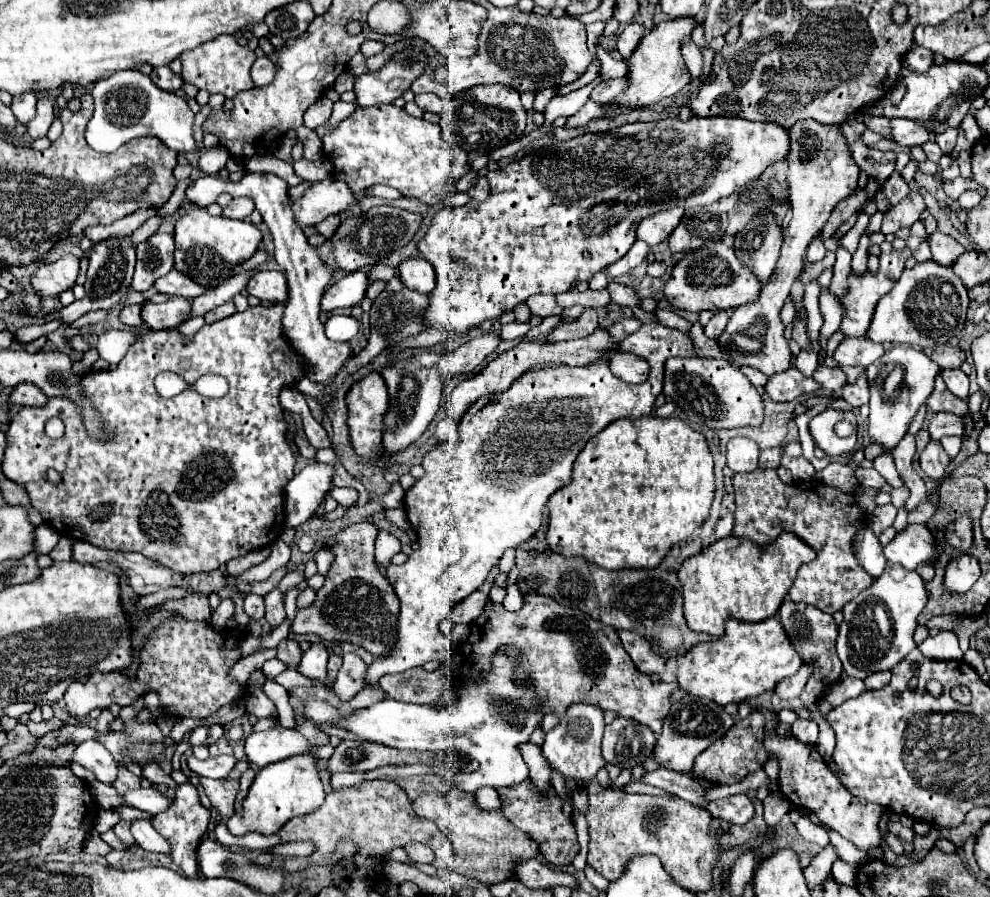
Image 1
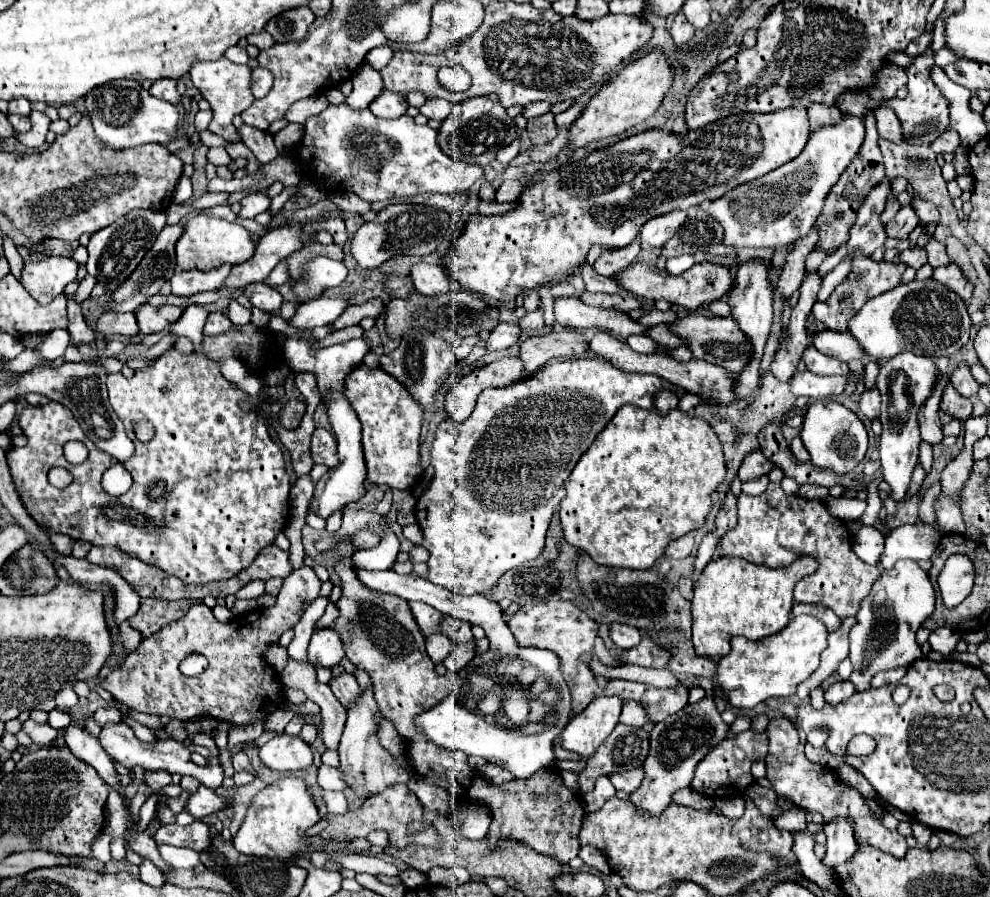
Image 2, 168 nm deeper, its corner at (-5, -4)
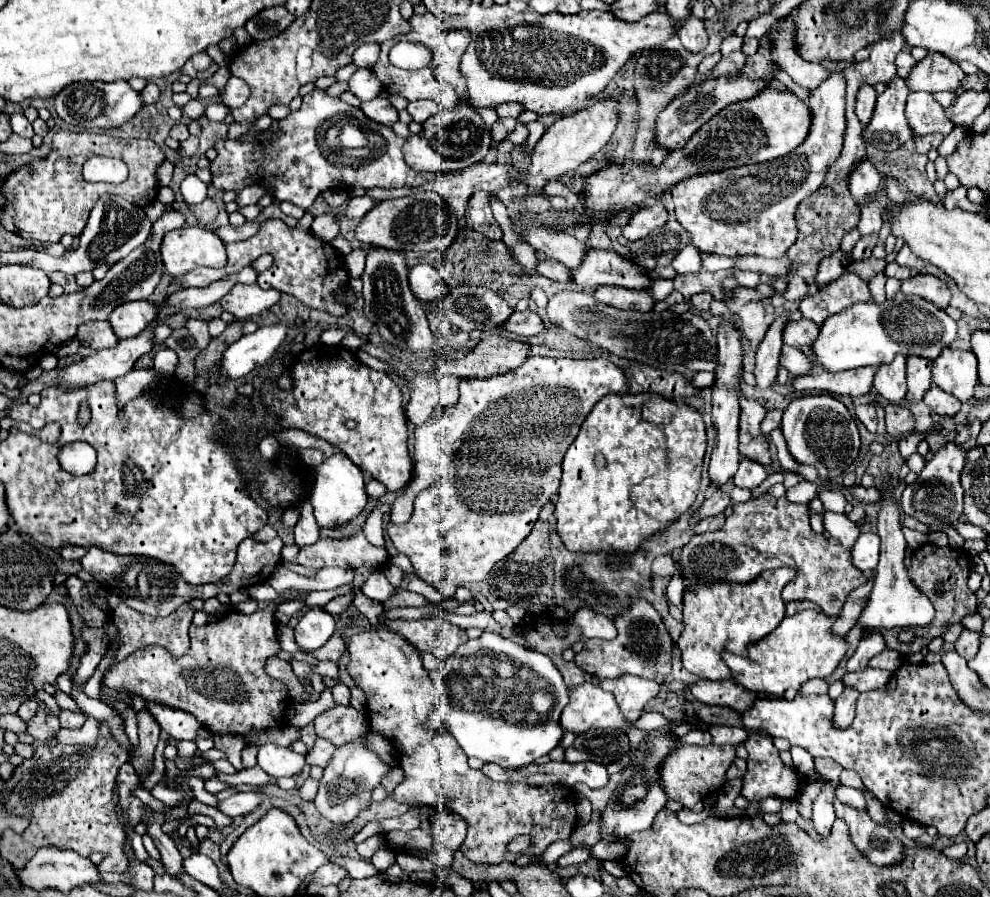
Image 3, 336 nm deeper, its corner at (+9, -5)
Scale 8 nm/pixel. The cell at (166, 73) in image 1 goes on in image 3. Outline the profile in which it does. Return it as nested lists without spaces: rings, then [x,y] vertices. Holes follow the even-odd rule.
[[[147,83],[147,85],[145,85],[145,89],[141,91],[141,97],[143,97],[145,105],[157,103],[157,101],[159,101],[159,95],[161,95],[161,89],[159,89],[155,83]]]

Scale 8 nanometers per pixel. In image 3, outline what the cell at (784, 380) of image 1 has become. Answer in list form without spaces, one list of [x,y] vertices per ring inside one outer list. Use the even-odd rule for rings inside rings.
[[[859,367],[847,371],[819,371],[809,373],[805,377],[795,377],[793,389],[795,391],[823,391],[831,395],[867,395],[871,391],[871,381],[877,367]]]

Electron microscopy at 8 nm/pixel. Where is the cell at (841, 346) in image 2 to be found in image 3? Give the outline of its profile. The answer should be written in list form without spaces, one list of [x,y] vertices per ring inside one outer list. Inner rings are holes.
[[[801,319],[801,321],[789,321],[785,327],[785,345],[791,347],[811,347],[819,337],[819,327],[809,321],[809,319]]]

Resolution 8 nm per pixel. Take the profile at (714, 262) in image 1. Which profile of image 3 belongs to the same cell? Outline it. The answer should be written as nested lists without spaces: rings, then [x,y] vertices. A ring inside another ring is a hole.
[[[605,249],[589,251],[579,271],[571,271],[571,275],[575,285],[581,289],[615,285],[633,291],[649,291],[653,287],[651,277],[641,267],[637,267],[637,263]]]

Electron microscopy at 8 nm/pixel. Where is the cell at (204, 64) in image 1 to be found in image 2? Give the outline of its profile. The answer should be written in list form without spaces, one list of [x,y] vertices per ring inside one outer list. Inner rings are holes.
[[[221,56],[215,62],[195,62],[189,70],[193,84],[201,90],[203,98],[211,104],[213,120],[209,124],[209,132],[225,138],[227,142],[239,142],[239,136],[235,132],[233,118],[247,110],[253,104],[253,94],[251,94],[251,68],[249,66],[239,66],[229,62],[225,56]]]

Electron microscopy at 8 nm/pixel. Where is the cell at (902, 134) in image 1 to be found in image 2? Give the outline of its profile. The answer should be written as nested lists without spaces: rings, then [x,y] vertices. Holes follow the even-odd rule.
[[[879,106],[875,108],[875,120],[877,120],[877,130],[879,136],[885,140],[891,140],[895,144],[903,142],[903,130],[901,130],[901,122],[895,116],[895,112],[887,106]]]

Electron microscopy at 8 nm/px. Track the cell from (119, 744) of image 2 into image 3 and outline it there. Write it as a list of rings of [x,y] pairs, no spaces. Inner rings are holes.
[[[89,717],[81,729],[75,729],[75,731],[59,729],[57,741],[59,743],[77,743],[77,745],[85,745],[85,747],[95,747],[101,739],[99,729],[101,729],[101,723],[93,717]]]

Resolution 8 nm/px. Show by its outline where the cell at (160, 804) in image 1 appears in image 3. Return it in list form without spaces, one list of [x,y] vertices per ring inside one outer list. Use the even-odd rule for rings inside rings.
[[[251,791],[251,793],[235,793],[229,799],[219,801],[215,807],[229,817],[241,817],[241,815],[247,815],[249,811],[253,811],[257,805],[259,805],[257,793]]]

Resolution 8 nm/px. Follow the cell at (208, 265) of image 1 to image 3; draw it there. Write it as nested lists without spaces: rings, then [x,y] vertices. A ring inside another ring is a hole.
[[[183,227],[165,235],[161,257],[167,273],[177,277],[195,267],[223,267],[227,263],[227,249],[215,231]]]

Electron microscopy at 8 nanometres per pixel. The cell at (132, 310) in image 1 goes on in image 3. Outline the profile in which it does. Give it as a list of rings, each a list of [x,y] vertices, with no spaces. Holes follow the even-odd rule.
[[[85,321],[77,335],[79,343],[83,347],[91,347],[91,349],[101,349],[101,347],[113,347],[119,343],[119,337],[115,335],[113,327],[109,325],[109,321]]]

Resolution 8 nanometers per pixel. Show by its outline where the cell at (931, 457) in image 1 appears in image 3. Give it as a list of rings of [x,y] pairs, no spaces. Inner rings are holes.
[[[907,357],[907,395],[905,405],[913,407],[923,401],[923,395],[931,387],[931,361]]]

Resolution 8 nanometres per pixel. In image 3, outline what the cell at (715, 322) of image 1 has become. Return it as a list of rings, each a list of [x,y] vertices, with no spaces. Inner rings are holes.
[[[697,293],[691,297],[691,305],[697,311],[709,311],[709,303],[711,303],[711,295],[709,293]]]

